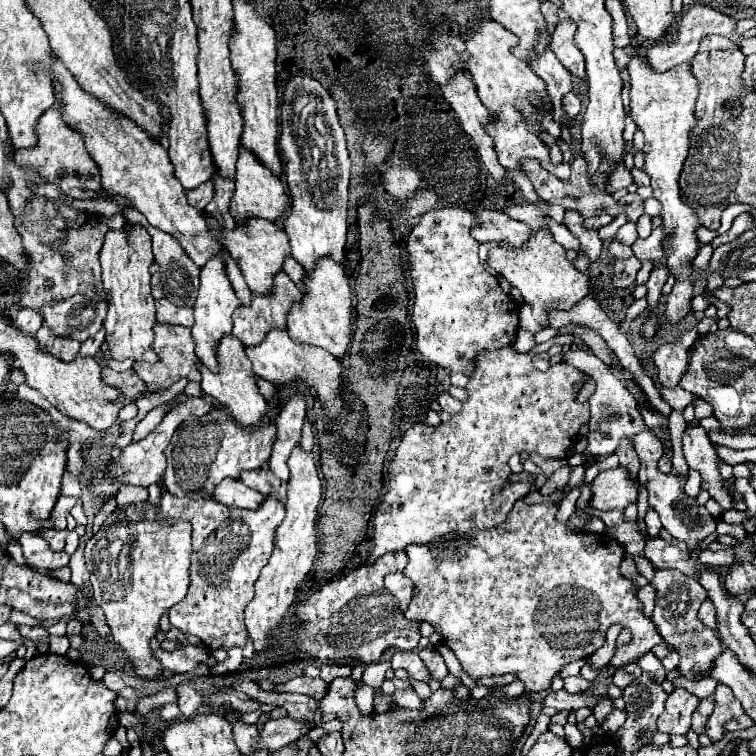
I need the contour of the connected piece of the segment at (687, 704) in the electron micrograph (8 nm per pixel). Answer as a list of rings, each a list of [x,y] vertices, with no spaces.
[[[675,687],[673,693],[667,697],[665,711],[657,719],[657,729],[663,733],[677,733],[685,735],[691,727],[691,713],[695,711],[699,699],[693,697],[687,689]]]

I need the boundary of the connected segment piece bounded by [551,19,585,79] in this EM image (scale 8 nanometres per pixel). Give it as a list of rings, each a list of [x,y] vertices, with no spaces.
[[[571,19],[557,23],[557,27],[551,33],[551,49],[557,55],[557,59],[565,65],[565,69],[569,69],[573,75],[583,79],[585,61],[583,61],[583,53],[579,51],[579,47],[573,41],[575,29],[577,29],[577,25]]]

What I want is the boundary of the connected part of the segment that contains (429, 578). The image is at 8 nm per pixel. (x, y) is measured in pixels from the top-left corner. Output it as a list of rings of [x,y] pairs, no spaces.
[[[519,499],[509,511],[509,517],[493,529],[471,531],[431,541],[429,545],[413,543],[405,547],[409,563],[403,575],[411,579],[415,587],[405,619],[423,619],[439,629],[443,635],[441,643],[455,653],[463,671],[475,681],[513,673],[523,681],[525,695],[543,691],[563,665],[593,655],[605,643],[607,629],[615,623],[631,631],[631,641],[615,649],[607,669],[619,669],[625,663],[637,661],[637,657],[651,651],[651,647],[663,643],[651,617],[643,613],[643,605],[635,597],[637,585],[619,573],[625,549],[605,533],[567,531],[563,523],[555,521],[555,513],[555,503],[527,505]]]

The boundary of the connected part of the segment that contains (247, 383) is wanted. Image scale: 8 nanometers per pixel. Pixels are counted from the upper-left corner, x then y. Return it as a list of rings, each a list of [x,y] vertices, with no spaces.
[[[221,337],[221,341],[215,347],[215,357],[217,357],[217,371],[207,369],[203,363],[199,363],[197,369],[201,369],[201,387],[203,393],[215,397],[219,403],[223,403],[225,407],[231,409],[231,415],[235,421],[239,421],[241,425],[257,425],[261,421],[261,417],[267,413],[267,403],[263,399],[263,395],[257,391],[257,383],[255,383],[255,375],[251,369],[251,361],[247,359],[245,351],[243,351],[243,343],[233,337]]]

